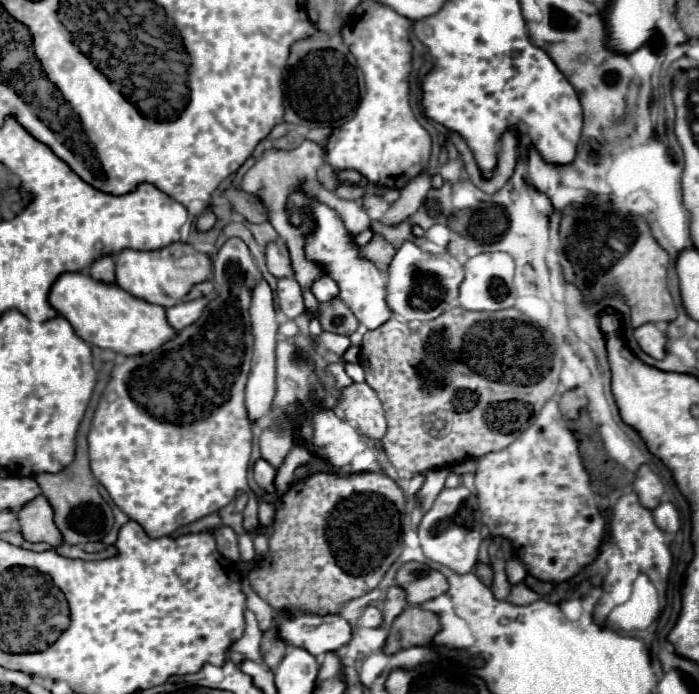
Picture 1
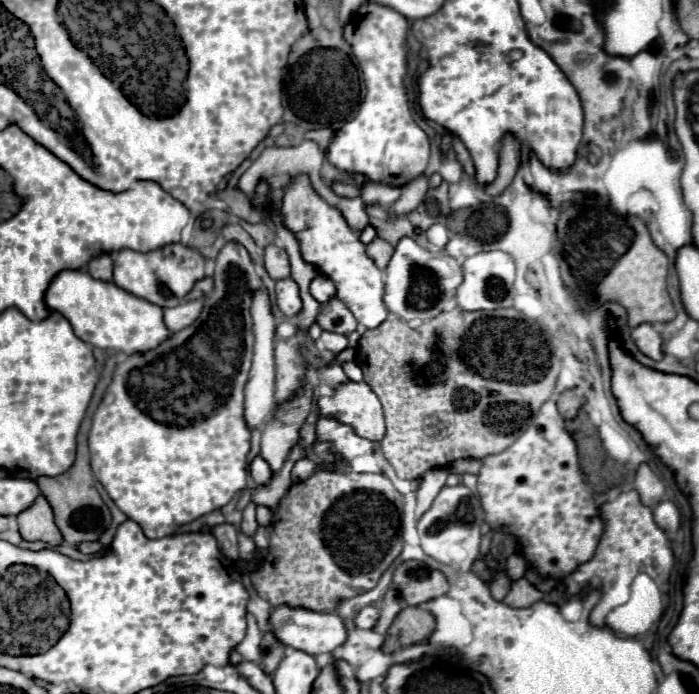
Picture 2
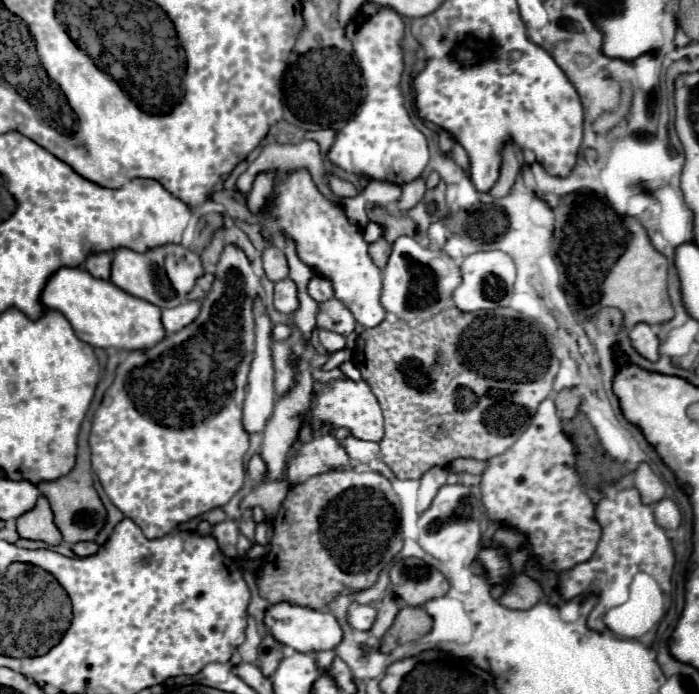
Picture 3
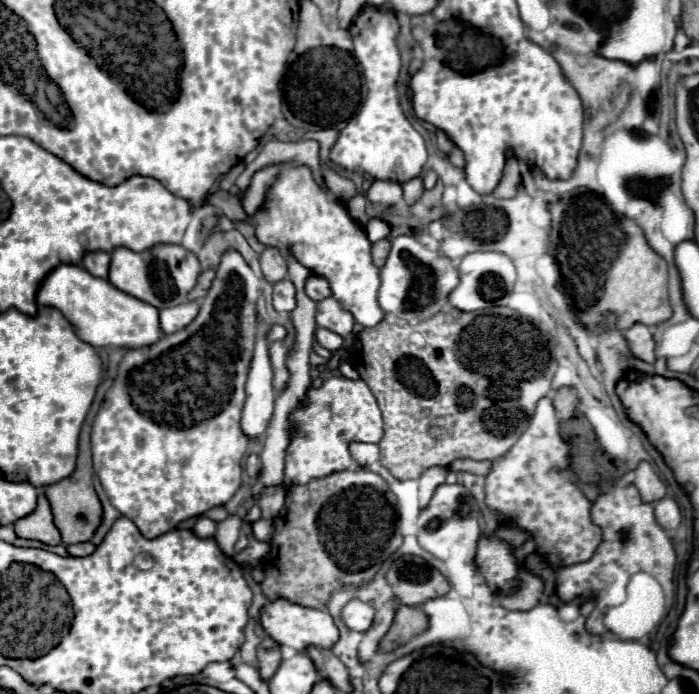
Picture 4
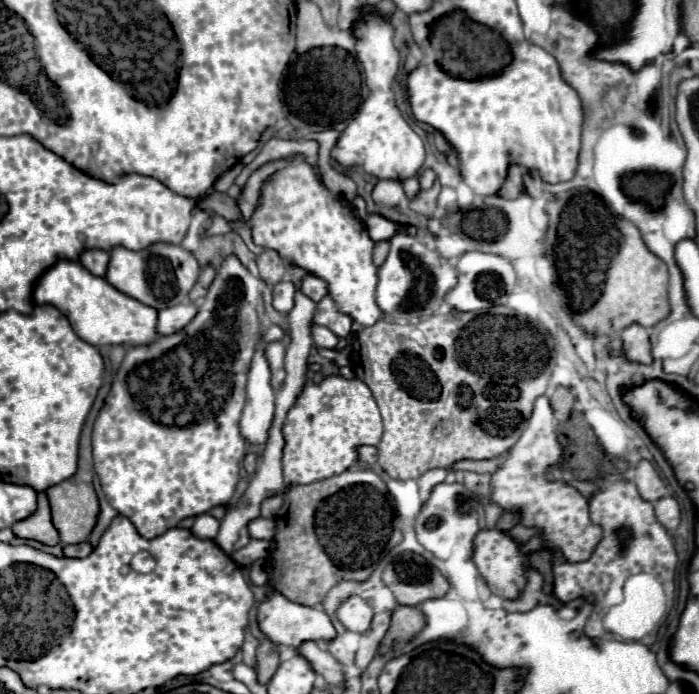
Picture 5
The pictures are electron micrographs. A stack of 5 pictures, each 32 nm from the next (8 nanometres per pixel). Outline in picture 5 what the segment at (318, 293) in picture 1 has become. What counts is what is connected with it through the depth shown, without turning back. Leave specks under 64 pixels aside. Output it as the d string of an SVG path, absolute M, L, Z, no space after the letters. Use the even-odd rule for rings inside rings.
M308 274L308 276L304 278L302 292L304 292L308 298L312 298L314 302L320 302L320 300L328 294L328 288L326 288L326 282L324 282L322 278Z

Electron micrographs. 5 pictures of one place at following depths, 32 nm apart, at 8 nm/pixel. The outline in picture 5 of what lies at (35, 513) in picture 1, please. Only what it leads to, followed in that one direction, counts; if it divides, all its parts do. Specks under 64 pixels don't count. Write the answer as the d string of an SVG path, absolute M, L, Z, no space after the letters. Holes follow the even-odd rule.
M44 492L38 494L38 508L32 516L16 522L12 526L14 534L18 538L30 538L30 540L38 540L42 544L48 544L48 546L54 546L60 542L60 536L58 536L58 530L54 528L52 524L52 518L50 518L50 506L48 506L48 498Z

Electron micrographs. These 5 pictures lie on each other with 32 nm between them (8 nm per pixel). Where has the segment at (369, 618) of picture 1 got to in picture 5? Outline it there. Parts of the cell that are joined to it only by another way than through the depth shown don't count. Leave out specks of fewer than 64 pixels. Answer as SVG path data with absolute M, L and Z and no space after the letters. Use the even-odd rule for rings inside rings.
M350 596L338 608L338 620L352 632L366 632L370 628L372 618L374 618L372 606L358 596Z

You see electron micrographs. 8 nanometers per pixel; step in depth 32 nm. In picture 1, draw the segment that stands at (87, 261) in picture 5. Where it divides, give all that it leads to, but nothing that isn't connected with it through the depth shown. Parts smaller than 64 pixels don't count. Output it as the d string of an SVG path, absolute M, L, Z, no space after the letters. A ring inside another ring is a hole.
M104 256L100 260L96 260L92 266L90 266L90 276L94 280L100 280L100 282L106 282L106 284L114 284L116 282L116 272L114 272L116 264L112 260L112 256Z

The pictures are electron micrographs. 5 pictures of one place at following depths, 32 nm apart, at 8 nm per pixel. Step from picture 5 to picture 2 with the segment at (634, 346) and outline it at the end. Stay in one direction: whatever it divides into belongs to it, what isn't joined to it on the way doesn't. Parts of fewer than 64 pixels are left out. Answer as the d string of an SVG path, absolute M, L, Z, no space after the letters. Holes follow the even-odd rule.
M640 324L632 330L632 338L636 342L636 346L650 356L652 360L662 360L662 336L660 332L652 326L652 324Z

